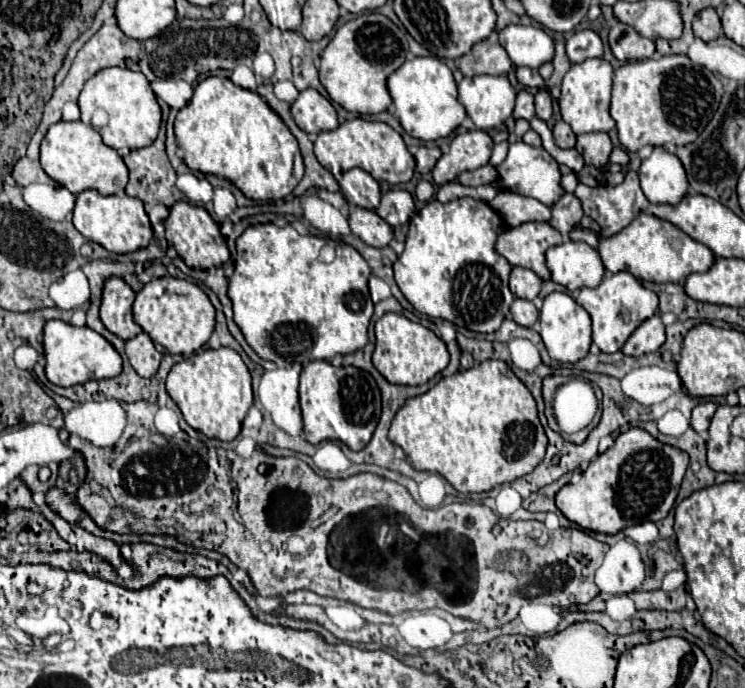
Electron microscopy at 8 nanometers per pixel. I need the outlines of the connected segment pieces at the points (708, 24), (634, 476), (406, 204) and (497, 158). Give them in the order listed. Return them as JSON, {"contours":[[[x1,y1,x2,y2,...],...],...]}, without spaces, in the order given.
{"contours":[[[705,8,693,18,693,34,695,38,701,38,703,42,711,42,719,38,721,20,713,8]],[[629,428,615,438,615,444,607,452,589,464,579,482,565,484,559,490,555,504,571,522,591,532,617,534,633,524,659,522,673,508,687,466,689,456,679,448,659,442,643,428]],[[389,190,381,198,381,206,377,208,377,214,391,226,401,226,409,222,411,214,415,210,413,196,407,190]],[[507,140,495,144,492,149,492,155,489,160,489,164,493,166,498,166,505,160,509,148,509,143]]]}

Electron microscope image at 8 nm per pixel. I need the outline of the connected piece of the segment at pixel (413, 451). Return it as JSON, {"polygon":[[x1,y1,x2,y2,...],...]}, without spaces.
{"polygon":[[485,360,469,370,459,370,453,376,441,378,425,394,409,398,393,418,389,440,409,454,409,462,417,470,439,472,461,494,487,492,533,472,547,448,547,436,539,422,537,404,527,386,503,360]]}

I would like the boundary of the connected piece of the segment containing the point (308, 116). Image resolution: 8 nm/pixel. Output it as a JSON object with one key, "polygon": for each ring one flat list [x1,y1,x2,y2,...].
{"polygon":[[311,88,299,94,299,98,291,106,291,114,297,126,309,134,335,130,339,126,333,104,317,90,311,90]]}

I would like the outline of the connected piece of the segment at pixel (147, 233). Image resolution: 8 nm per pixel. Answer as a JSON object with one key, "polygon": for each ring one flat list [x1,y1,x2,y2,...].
{"polygon":[[85,190,77,196,75,212,73,212,75,228,91,242,101,244,113,254,129,254,145,248,153,238,153,228,149,216,143,208,143,202,131,198,127,194,101,196,97,190]]}

